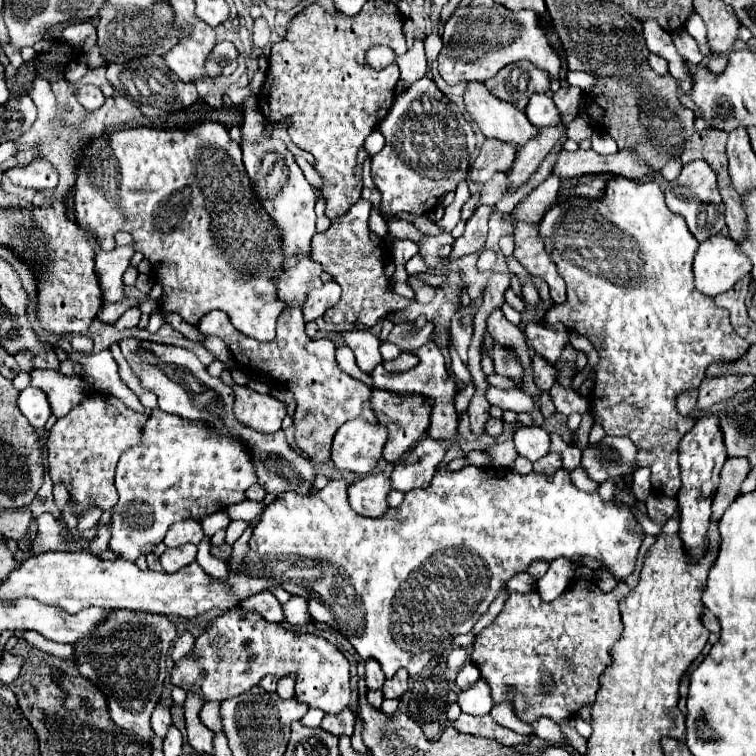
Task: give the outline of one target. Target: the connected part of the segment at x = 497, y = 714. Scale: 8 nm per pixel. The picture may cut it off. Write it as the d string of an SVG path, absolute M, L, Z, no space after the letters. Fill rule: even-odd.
M503 701L503 705L493 705L493 709L489 711L489 715L499 723L499 725L503 725L503 727L509 727L509 729L513 729L515 733L521 733L521 735L533 735L533 727L531 725L527 725L527 723L523 723L523 721L519 721L517 717L515 717L515 713L513 713L513 709L511 709L511 701Z

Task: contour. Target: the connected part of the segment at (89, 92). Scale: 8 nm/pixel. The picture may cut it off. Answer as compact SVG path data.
M83 85L81 89L75 91L75 95L87 111L95 111L105 103L105 95L101 93L101 89L97 85Z

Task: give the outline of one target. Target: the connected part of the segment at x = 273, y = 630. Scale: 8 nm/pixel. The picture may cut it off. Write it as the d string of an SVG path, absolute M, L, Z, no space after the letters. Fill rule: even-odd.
M237 607L209 623L205 633L195 641L193 655L175 663L171 683L185 691L191 689L207 701L225 701L249 691L265 675L285 677L289 673L297 679L297 699L309 707L339 715L351 705L349 661L335 645L317 635L287 631L281 623L263 621L257 613Z

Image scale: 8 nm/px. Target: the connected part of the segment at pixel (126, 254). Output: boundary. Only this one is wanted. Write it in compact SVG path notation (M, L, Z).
M99 245L99 252L95 255L95 273L99 277L103 297L107 301L123 301L123 271L129 267L133 257L133 247L117 247L113 251L105 251Z

